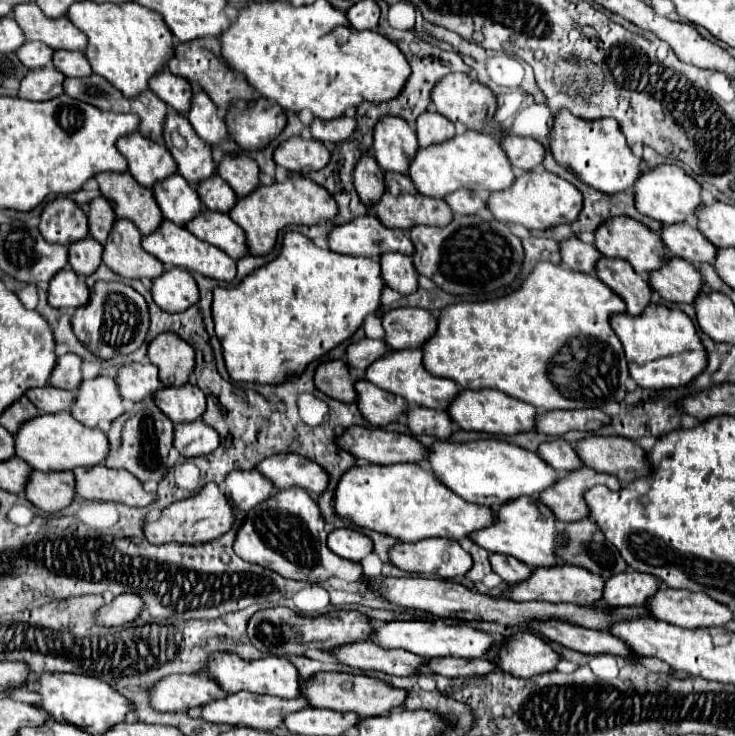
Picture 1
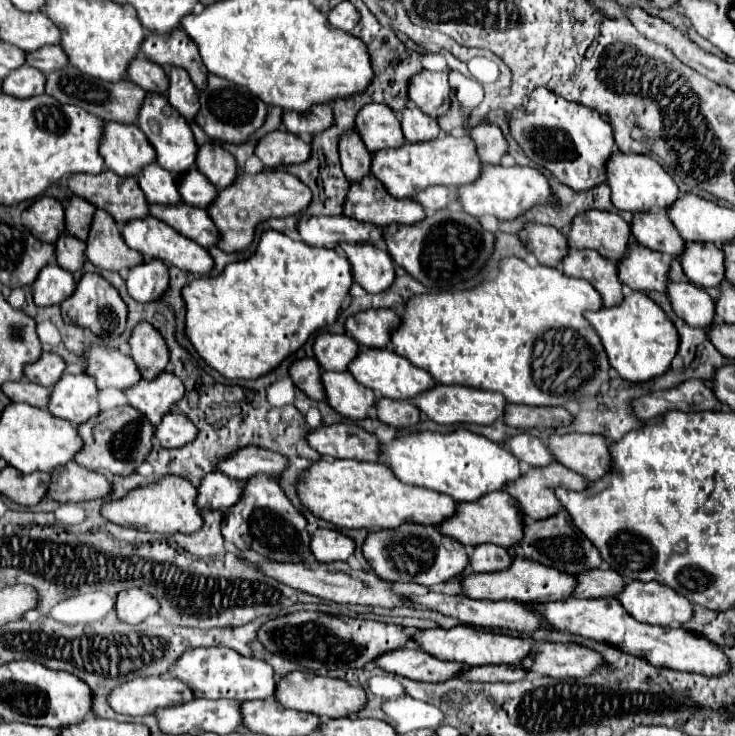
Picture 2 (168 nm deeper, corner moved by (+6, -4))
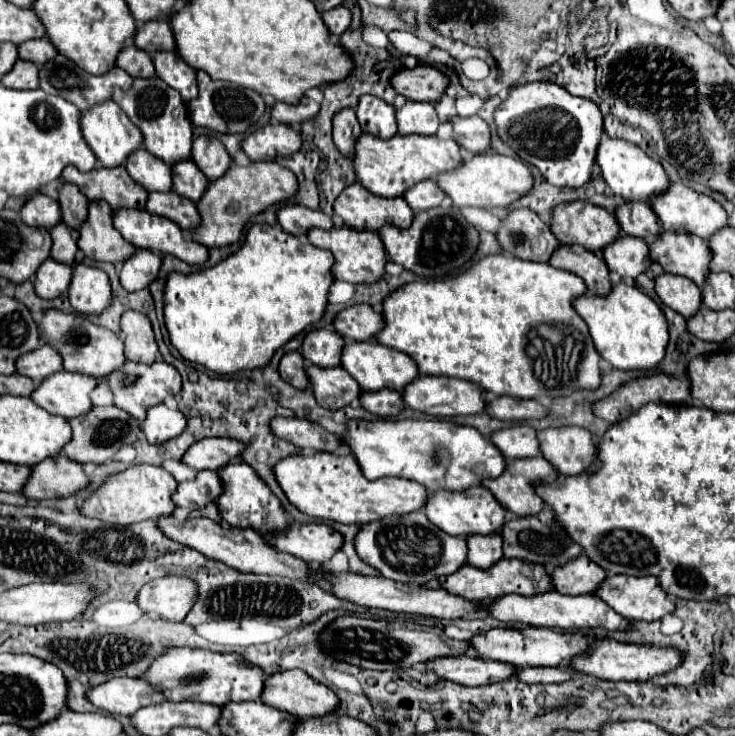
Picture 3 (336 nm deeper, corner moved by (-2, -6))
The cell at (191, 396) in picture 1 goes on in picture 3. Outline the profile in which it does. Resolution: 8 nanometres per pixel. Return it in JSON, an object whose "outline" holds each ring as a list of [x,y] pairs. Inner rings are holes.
{"outline":[[[125,360],[125,364],[117,370],[113,370],[109,376],[99,378],[99,384],[107,384],[113,392],[113,404],[125,412],[129,412],[129,416],[133,420],[143,420],[147,408],[161,404],[167,396],[175,396],[181,390],[181,376],[177,372],[175,366],[167,364],[167,362],[153,362],[153,364],[139,364],[139,362],[131,362]]]}

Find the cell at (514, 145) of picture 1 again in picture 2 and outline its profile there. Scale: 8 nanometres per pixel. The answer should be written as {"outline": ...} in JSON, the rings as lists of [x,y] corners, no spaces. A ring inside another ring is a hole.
{"outline":[[[481,124],[473,128],[469,136],[477,142],[477,154],[481,154],[485,166],[501,164],[503,156],[507,156],[509,142],[497,124]]]}

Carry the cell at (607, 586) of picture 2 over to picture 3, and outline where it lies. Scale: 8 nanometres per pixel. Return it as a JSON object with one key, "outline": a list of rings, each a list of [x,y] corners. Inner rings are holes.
{"outline":[[[577,556],[569,560],[563,566],[557,566],[551,574],[551,584],[561,594],[591,594],[595,592],[597,584],[605,580],[605,570],[601,570],[597,564],[589,562],[587,556]]]}

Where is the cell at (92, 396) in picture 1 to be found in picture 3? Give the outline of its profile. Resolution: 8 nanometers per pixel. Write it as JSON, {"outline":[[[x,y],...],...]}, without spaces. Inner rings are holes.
{"outline":[[[59,370],[35,386],[31,400],[51,414],[71,420],[89,412],[91,390],[97,386],[93,376]]]}

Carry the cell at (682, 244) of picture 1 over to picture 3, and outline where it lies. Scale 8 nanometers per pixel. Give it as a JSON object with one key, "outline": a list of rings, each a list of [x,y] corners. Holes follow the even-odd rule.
{"outline":[[[623,202],[615,208],[615,218],[623,234],[637,236],[647,244],[651,244],[659,234],[657,216],[647,202]]]}

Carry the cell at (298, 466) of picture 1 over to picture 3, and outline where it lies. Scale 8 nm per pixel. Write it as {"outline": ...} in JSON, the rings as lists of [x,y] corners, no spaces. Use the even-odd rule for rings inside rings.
{"outline":[[[201,438],[187,448],[181,464],[193,470],[219,470],[223,464],[239,460],[241,444],[229,438]]]}

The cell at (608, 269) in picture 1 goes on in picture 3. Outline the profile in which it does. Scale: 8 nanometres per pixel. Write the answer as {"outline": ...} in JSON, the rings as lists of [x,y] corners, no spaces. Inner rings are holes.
{"outline":[[[561,244],[549,258],[549,266],[559,270],[569,270],[585,280],[585,286],[591,294],[605,296],[611,290],[609,270],[603,258],[595,252],[587,252],[579,244],[565,246]]]}

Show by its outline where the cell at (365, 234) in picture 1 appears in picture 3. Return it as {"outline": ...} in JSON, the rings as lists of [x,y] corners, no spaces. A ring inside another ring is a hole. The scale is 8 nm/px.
{"outline":[[[283,204],[277,208],[275,212],[277,216],[277,222],[279,226],[289,232],[289,234],[295,234],[295,236],[303,236],[309,228],[317,226],[317,228],[331,228],[333,226],[333,220],[331,216],[325,216],[323,212],[317,212],[317,210],[311,210],[303,204]]]}

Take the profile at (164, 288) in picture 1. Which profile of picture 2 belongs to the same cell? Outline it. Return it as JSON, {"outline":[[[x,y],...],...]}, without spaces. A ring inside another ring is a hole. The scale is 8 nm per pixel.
{"outline":[[[143,262],[129,270],[127,290],[137,302],[161,300],[169,290],[169,268],[159,262]]]}

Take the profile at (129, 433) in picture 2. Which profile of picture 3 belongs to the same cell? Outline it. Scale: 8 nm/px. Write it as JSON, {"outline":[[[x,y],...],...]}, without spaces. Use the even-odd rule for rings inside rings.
{"outline":[[[93,406],[87,416],[77,416],[69,420],[73,436],[71,440],[63,446],[63,452],[67,458],[75,460],[75,462],[93,462],[93,464],[103,464],[107,460],[111,460],[111,456],[119,450],[119,446],[125,444],[133,444],[137,440],[137,436],[141,436],[139,430],[139,422],[133,420],[127,412],[121,412],[121,408],[117,406]]]}

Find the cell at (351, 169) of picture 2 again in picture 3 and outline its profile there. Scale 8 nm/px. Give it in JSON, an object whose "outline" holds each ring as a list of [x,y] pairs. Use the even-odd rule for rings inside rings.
{"outline":[[[343,108],[333,116],[333,142],[349,158],[353,156],[353,140],[361,136],[361,128],[353,108]]]}

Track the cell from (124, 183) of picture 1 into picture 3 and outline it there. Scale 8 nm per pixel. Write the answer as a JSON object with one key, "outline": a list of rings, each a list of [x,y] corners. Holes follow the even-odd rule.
{"outline":[[[67,166],[61,178],[65,182],[77,184],[89,200],[105,200],[113,210],[145,208],[147,190],[131,180],[131,176],[125,172],[125,166],[95,166],[91,172],[79,172],[75,166]]]}

